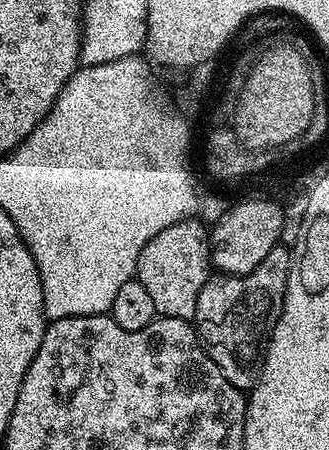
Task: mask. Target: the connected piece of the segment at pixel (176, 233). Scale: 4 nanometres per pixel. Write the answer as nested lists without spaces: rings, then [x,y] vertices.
[[[186,218],[167,226],[143,250],[137,259],[135,279],[151,294],[158,316],[192,321],[199,292],[211,275],[211,232],[197,218]]]

